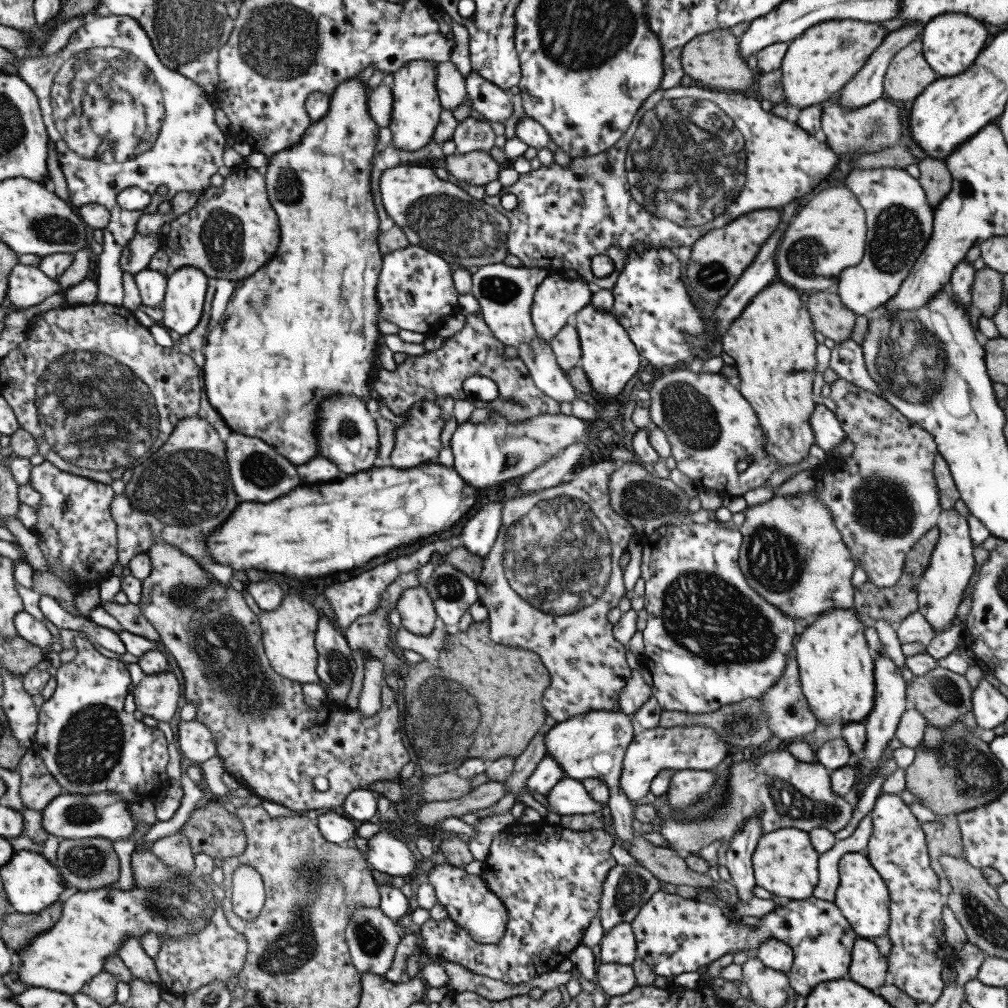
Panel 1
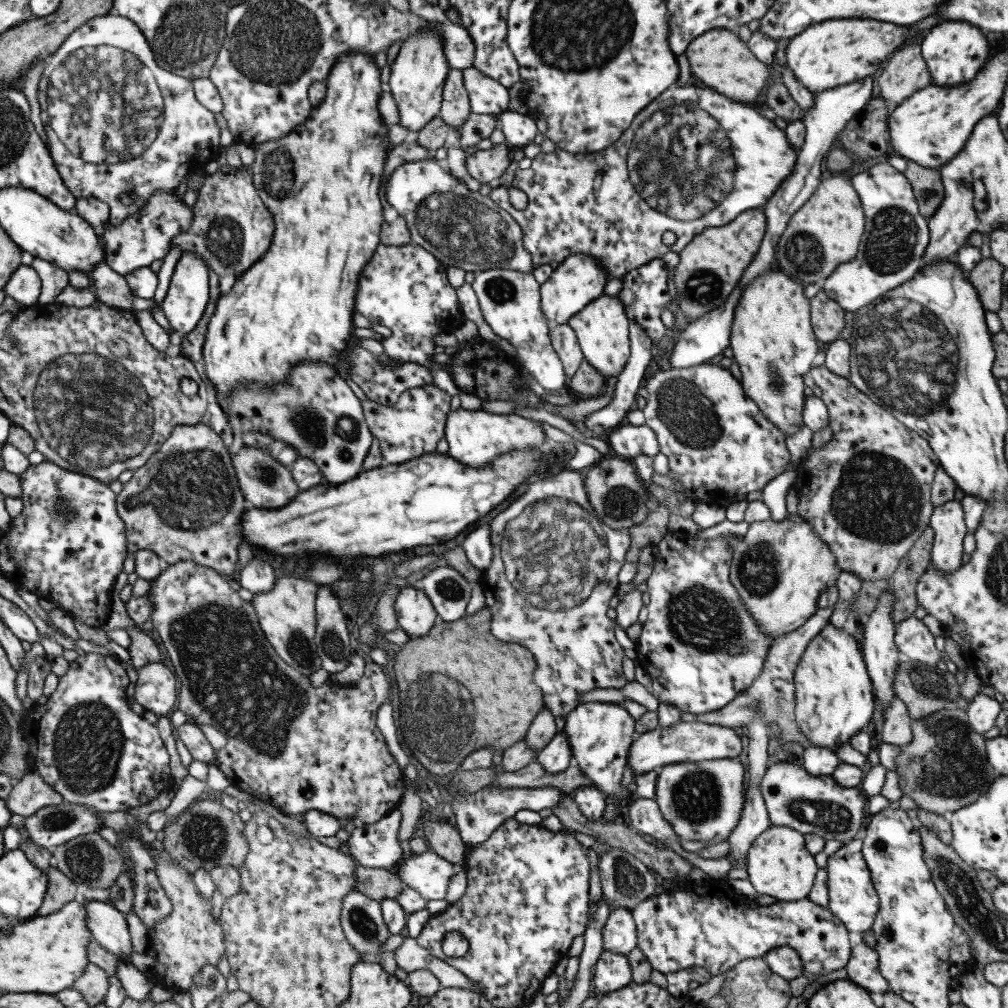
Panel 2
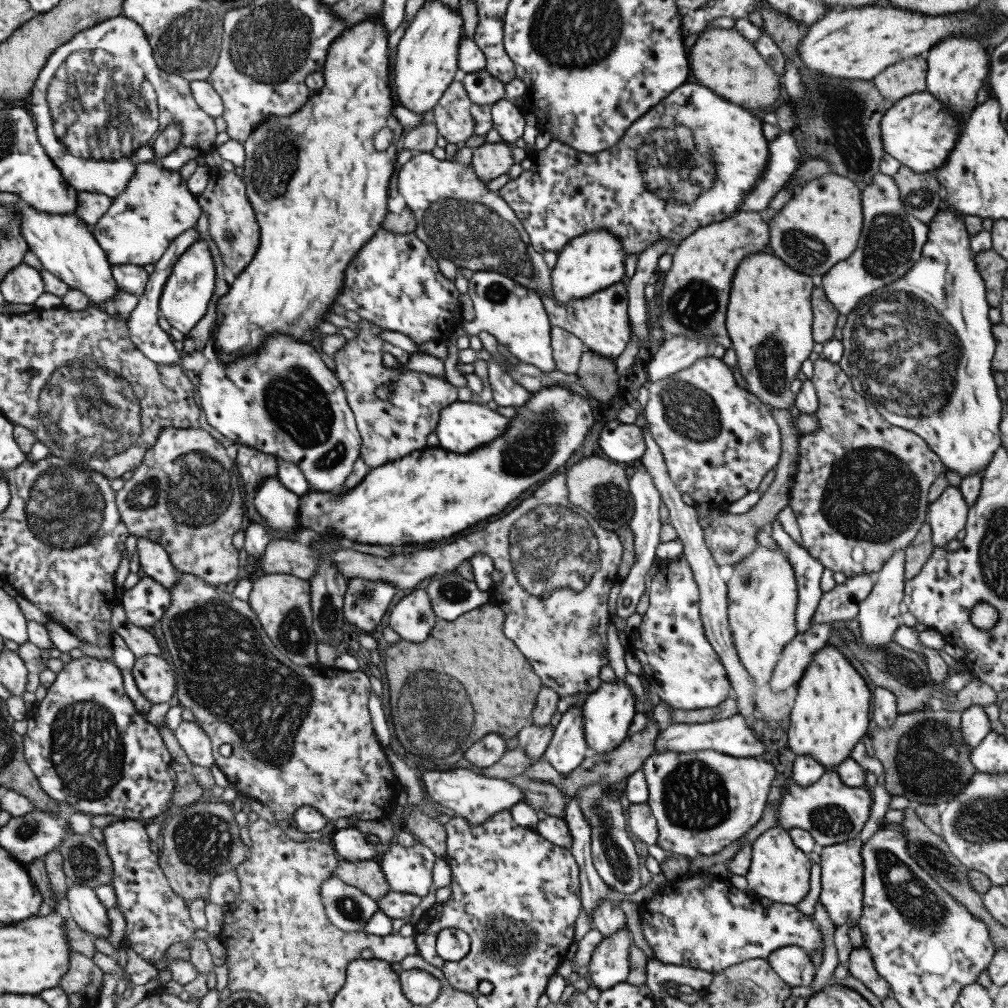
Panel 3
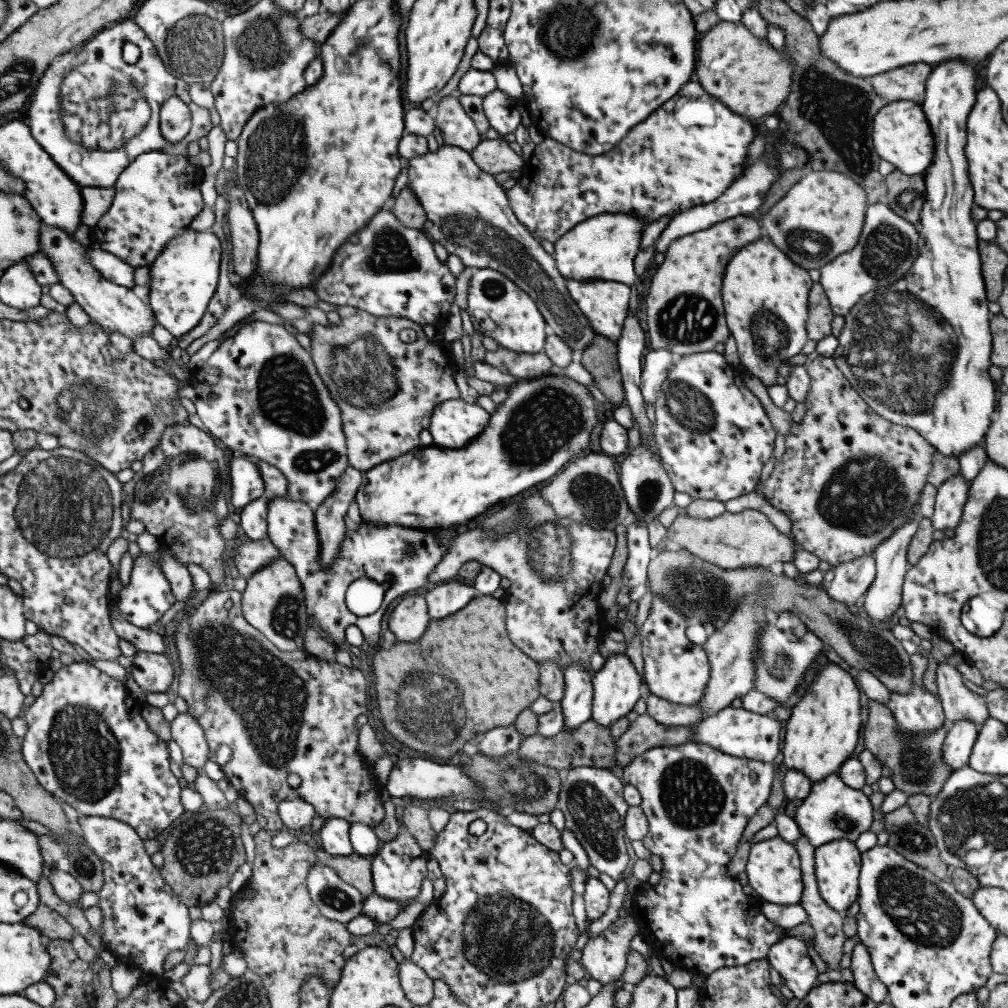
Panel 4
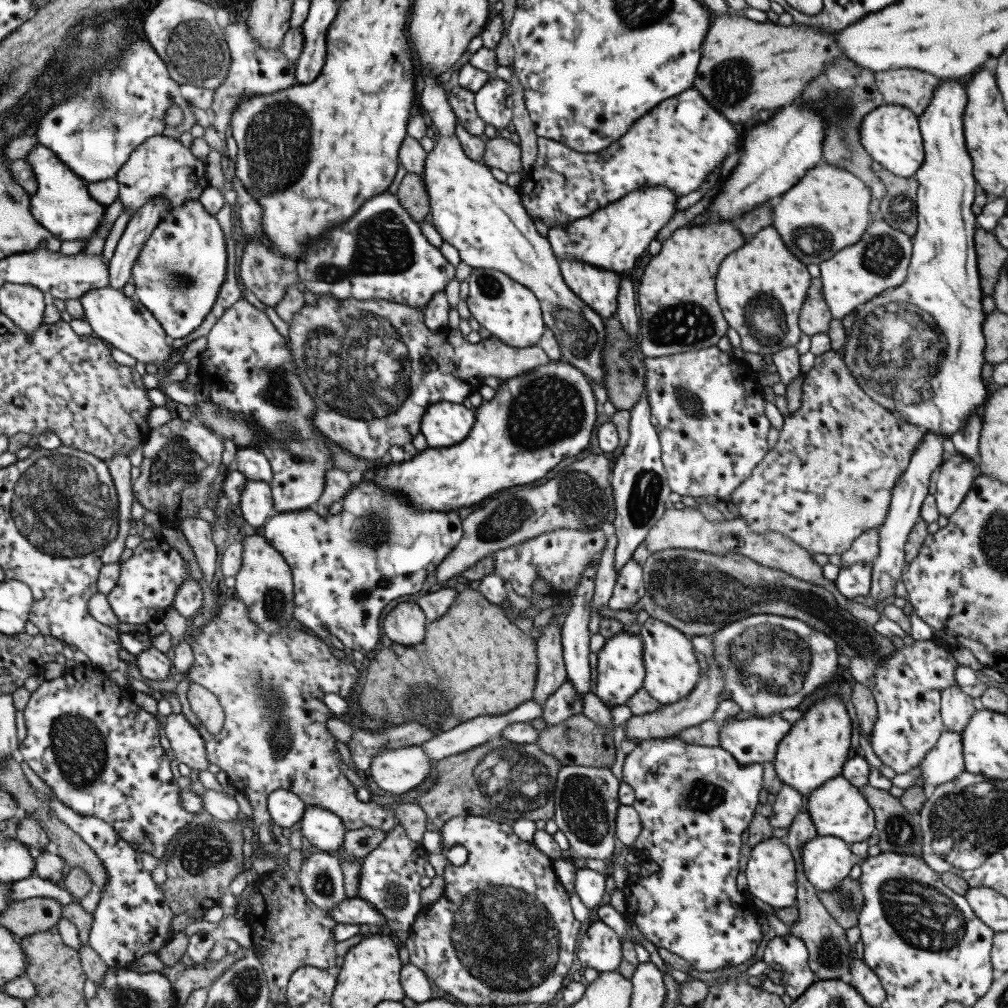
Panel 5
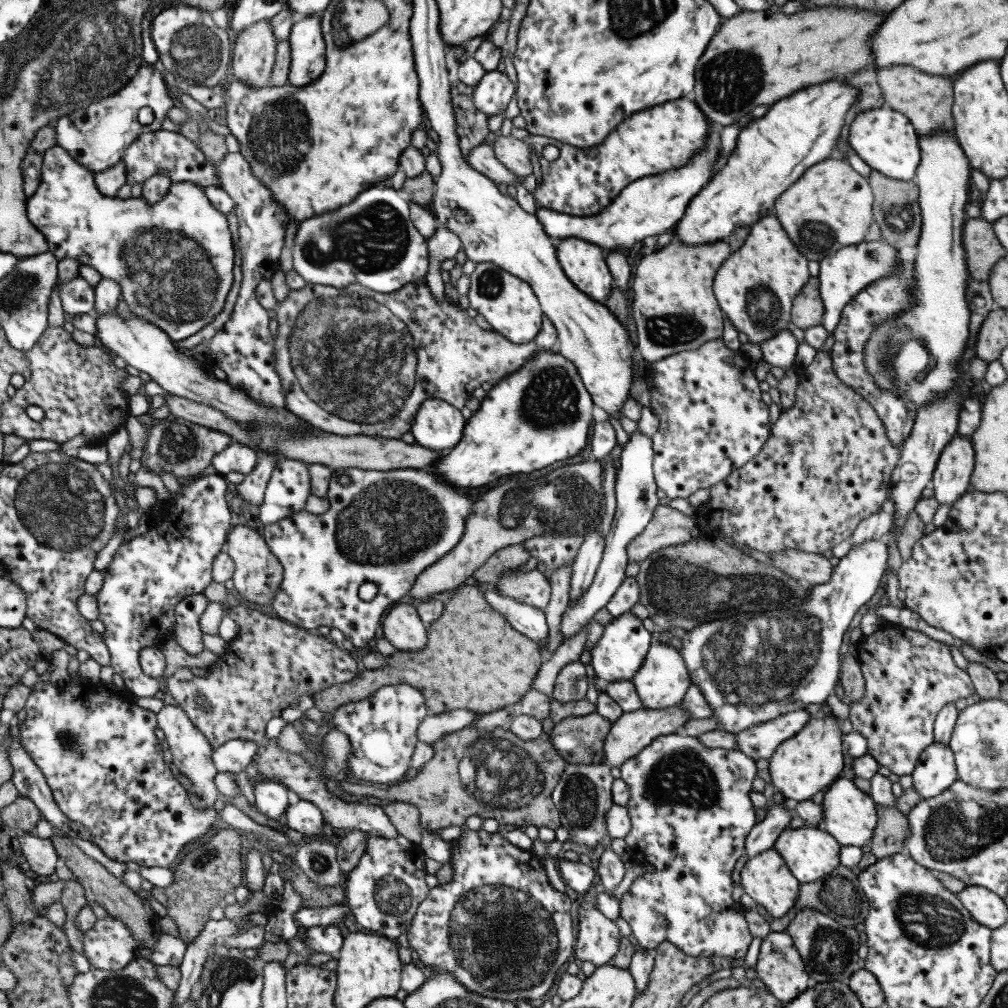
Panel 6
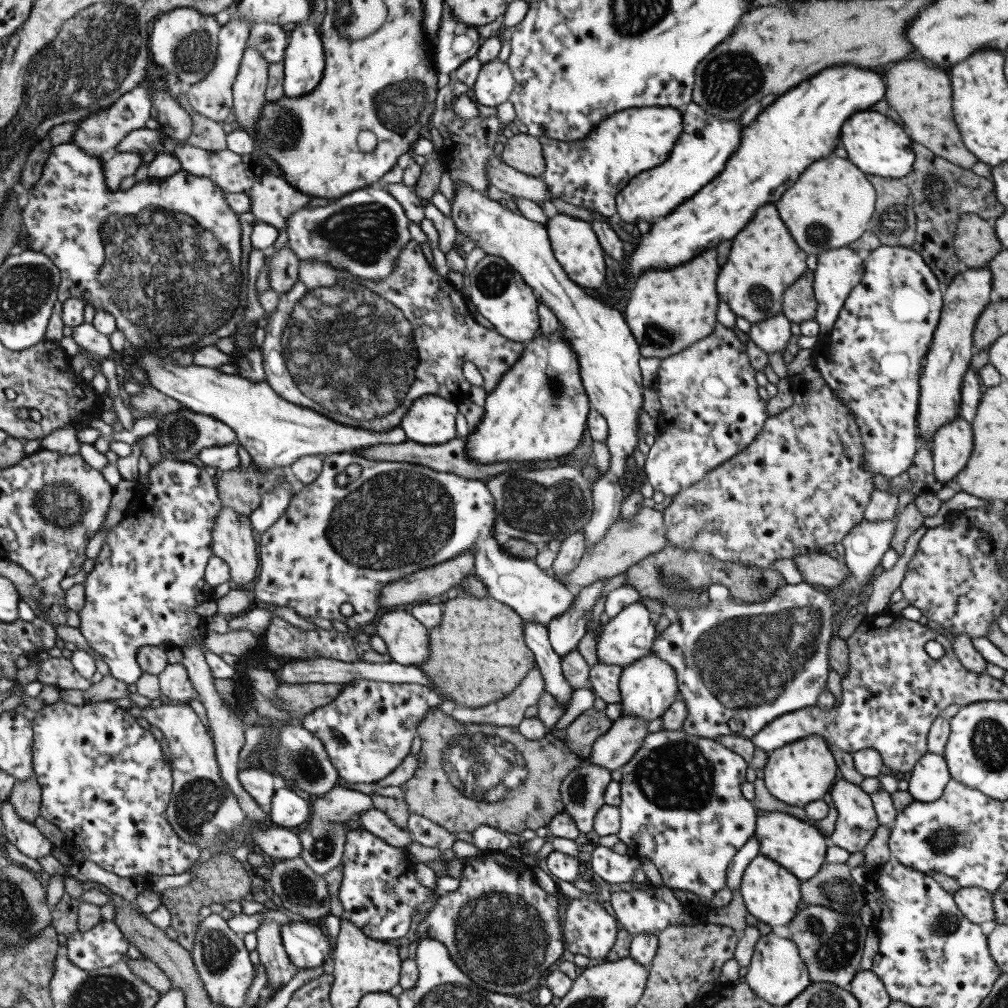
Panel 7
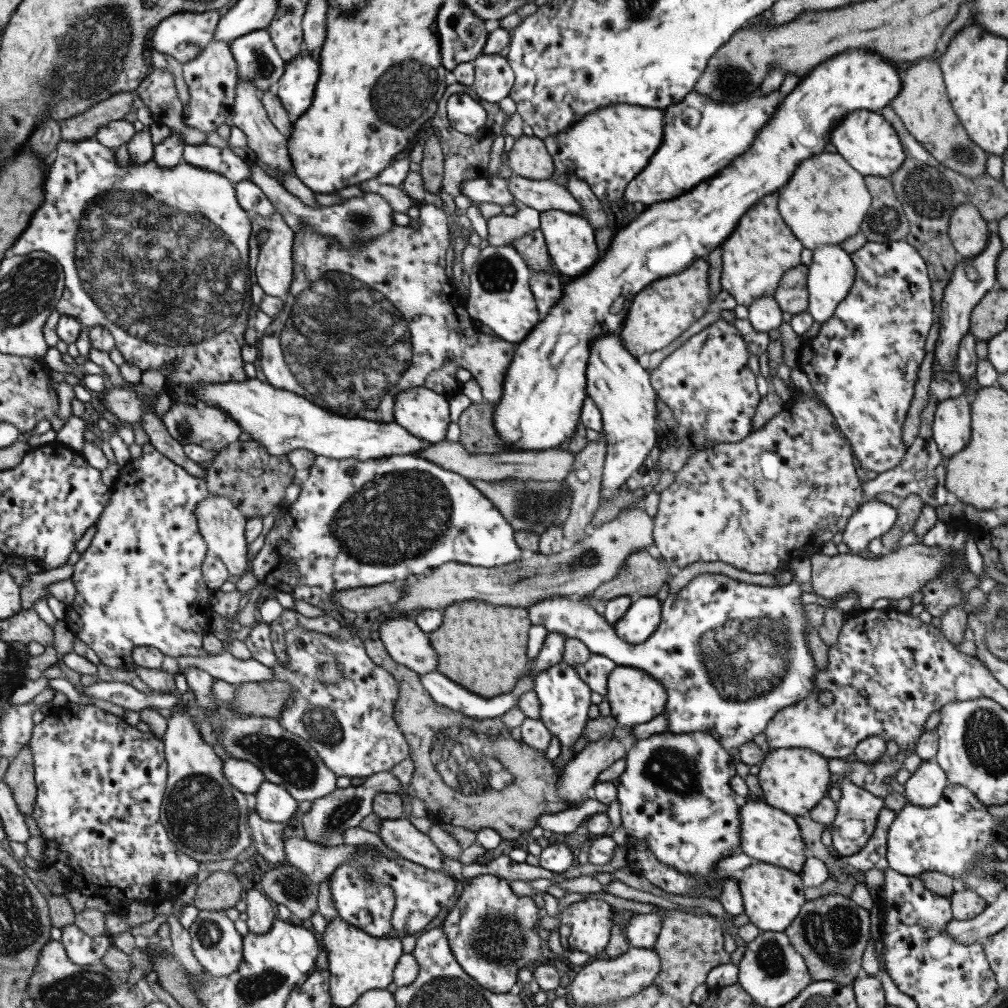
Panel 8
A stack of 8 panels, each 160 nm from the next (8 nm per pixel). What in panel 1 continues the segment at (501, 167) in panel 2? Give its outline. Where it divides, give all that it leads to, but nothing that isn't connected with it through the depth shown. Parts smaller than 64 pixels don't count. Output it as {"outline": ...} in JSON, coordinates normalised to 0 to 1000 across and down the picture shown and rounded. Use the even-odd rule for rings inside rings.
{"outline":[[[469,150],[461,153],[447,153],[439,156],[446,178],[458,179],[469,185],[481,185],[493,178],[495,164],[485,151]]]}

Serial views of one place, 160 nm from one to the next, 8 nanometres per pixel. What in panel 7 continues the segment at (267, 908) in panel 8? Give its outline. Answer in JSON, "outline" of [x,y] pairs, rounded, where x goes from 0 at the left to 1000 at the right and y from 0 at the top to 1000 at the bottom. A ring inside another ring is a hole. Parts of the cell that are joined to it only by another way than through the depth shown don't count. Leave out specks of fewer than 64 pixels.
{"outline":[[[261,913],[252,923],[254,929],[253,944],[262,958],[270,988],[275,984],[297,961],[287,954],[278,930],[276,915]]]}

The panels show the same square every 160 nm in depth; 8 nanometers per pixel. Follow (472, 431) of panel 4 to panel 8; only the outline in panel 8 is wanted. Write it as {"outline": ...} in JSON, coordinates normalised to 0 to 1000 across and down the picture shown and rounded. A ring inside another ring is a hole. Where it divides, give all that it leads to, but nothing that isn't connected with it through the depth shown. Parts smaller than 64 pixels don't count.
{"outline":[[[408,384],[402,387],[390,388],[392,403],[390,417],[400,423],[406,431],[423,438],[425,440],[439,438],[443,423],[447,421],[445,407],[446,396],[422,384]]]}

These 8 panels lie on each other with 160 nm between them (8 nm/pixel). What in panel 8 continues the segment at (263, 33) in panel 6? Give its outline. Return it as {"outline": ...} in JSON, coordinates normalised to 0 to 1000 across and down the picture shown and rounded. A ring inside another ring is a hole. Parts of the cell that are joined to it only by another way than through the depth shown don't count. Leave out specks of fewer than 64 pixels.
{"outline":[[[241,78],[235,81],[232,88],[232,100],[230,113],[226,122],[233,124],[241,130],[244,135],[244,145],[247,146],[254,157],[258,159],[266,169],[276,169],[276,171],[290,171],[288,155],[285,149],[284,137],[267,121],[263,108],[260,106],[258,96],[251,84]]]}

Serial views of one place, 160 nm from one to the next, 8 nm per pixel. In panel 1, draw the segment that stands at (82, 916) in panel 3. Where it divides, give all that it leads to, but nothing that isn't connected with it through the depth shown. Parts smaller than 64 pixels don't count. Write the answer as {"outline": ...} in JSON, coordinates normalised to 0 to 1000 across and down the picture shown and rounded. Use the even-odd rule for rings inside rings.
{"outline":[[[134,930],[123,931],[115,942],[115,947],[132,969],[139,970],[142,974],[153,974],[158,981],[162,981],[152,951],[144,946],[139,934]]]}

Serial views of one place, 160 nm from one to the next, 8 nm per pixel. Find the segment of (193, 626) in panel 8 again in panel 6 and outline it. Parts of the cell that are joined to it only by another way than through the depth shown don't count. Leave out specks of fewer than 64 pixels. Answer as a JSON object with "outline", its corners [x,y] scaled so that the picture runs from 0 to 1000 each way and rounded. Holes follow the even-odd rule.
{"outline":[[[229,438],[221,446],[209,453],[208,467],[195,471],[190,475],[178,478],[179,486],[168,489],[165,499],[154,501],[148,514],[148,526],[137,533],[121,537],[112,556],[102,568],[102,579],[96,589],[97,612],[103,625],[99,628],[108,648],[108,660],[113,667],[122,674],[123,685],[130,690],[152,690],[158,683],[157,674],[150,673],[141,668],[137,658],[137,649],[141,643],[158,641],[167,631],[172,632],[173,603],[177,597],[189,589],[197,589],[209,576],[209,563],[211,554],[221,545],[227,526],[231,521],[232,511],[226,503],[221,470],[225,468],[238,468],[244,471],[254,459],[253,447],[245,441]]]}

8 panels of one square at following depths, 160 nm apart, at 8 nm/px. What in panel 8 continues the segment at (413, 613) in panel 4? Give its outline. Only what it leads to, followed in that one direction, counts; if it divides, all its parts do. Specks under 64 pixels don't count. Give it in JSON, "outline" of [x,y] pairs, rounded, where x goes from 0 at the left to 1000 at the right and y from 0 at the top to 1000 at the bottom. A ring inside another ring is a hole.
{"outline":[[[399,610],[379,613],[374,626],[375,634],[390,657],[415,670],[432,666],[432,646],[426,639],[423,628],[416,625],[411,615]]]}

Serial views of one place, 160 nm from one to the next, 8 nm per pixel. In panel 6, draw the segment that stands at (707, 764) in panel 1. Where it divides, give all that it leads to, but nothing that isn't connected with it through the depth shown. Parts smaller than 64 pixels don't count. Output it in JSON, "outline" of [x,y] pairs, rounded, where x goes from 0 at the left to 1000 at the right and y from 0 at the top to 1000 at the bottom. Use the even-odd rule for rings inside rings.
{"outline":[[[793,703],[766,712],[761,716],[749,718],[729,728],[731,743],[747,754],[762,753],[770,740],[789,730],[804,711],[805,709],[799,703]]]}

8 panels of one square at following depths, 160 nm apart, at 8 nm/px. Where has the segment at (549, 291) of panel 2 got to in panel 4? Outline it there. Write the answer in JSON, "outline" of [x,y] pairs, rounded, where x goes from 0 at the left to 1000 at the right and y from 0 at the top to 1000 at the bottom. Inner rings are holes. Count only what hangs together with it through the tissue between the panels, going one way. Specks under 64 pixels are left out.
{"outline":[[[598,211],[573,220],[549,241],[548,255],[555,272],[570,280],[598,278],[626,285],[633,276],[628,271],[628,256],[635,248],[639,218],[622,211]]]}

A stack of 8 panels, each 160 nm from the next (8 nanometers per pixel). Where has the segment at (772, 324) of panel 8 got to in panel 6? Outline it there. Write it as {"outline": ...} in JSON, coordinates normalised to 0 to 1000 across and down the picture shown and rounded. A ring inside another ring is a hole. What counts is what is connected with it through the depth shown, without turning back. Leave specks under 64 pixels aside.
{"outline":[[[781,326],[755,339],[753,346],[755,346],[756,356],[765,364],[781,367],[781,365],[789,364],[788,355],[791,343],[789,334]]]}

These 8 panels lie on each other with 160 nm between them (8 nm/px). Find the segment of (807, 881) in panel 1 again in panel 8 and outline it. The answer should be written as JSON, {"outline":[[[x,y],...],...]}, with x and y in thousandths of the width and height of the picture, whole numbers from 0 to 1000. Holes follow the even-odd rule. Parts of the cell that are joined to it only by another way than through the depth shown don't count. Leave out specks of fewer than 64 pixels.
{"outline":[[[755,854],[745,855],[732,866],[732,882],[736,890],[737,907],[753,924],[775,926],[791,910],[799,895],[794,868]]]}

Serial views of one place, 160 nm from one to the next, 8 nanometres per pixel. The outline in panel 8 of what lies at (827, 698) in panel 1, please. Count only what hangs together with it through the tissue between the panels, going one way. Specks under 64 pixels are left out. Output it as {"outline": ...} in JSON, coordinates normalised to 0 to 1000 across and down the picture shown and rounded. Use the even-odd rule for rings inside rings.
{"outline":[[[773,742],[763,744],[754,757],[750,772],[757,786],[758,798],[789,812],[801,810],[819,791],[820,780],[826,770],[822,767],[821,753],[802,742]]]}

